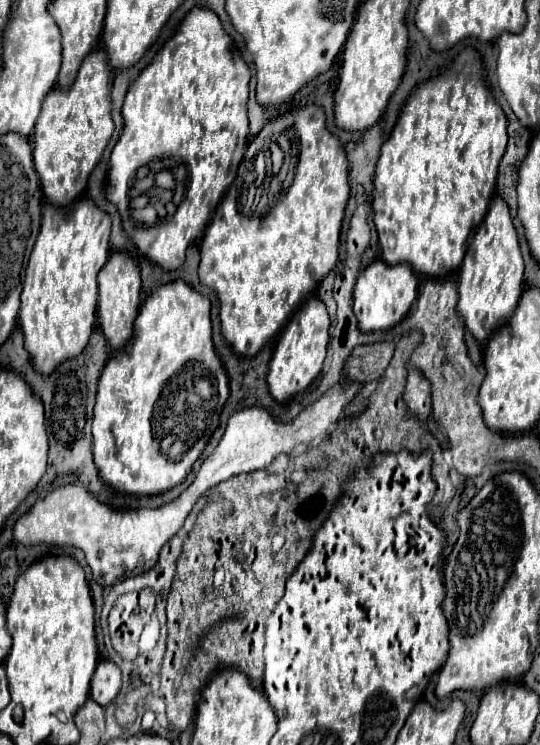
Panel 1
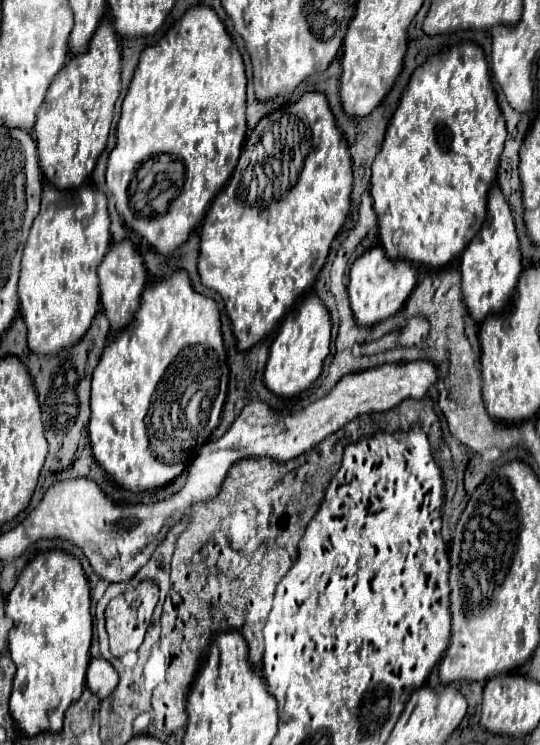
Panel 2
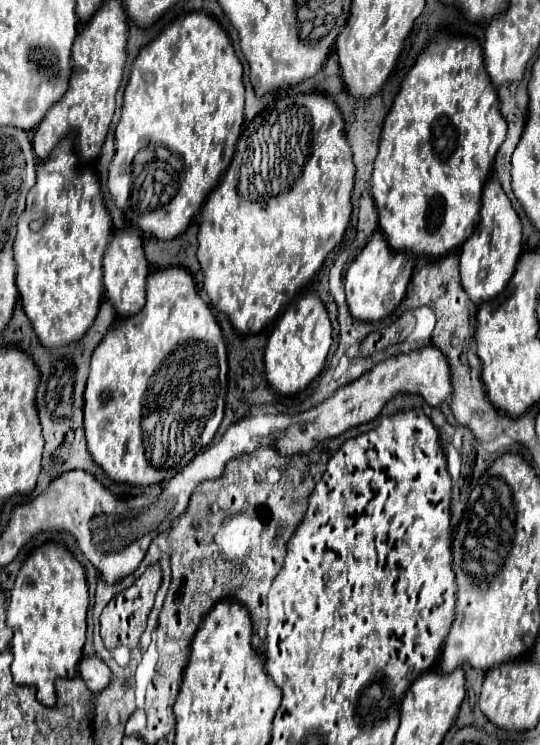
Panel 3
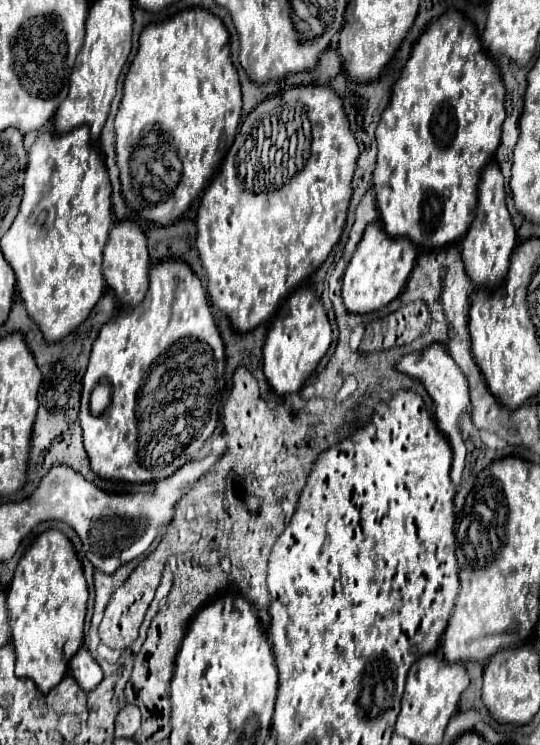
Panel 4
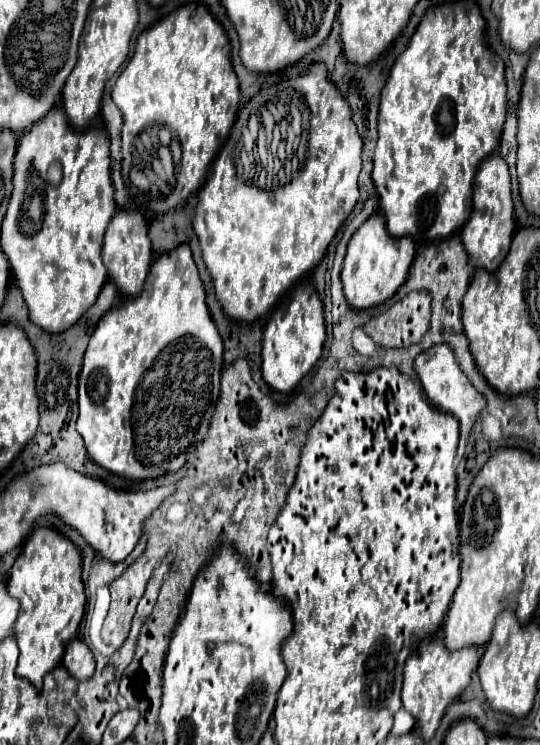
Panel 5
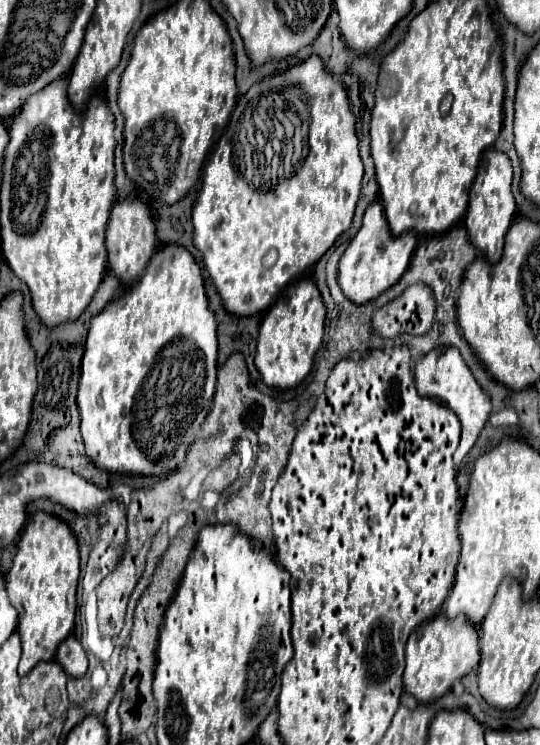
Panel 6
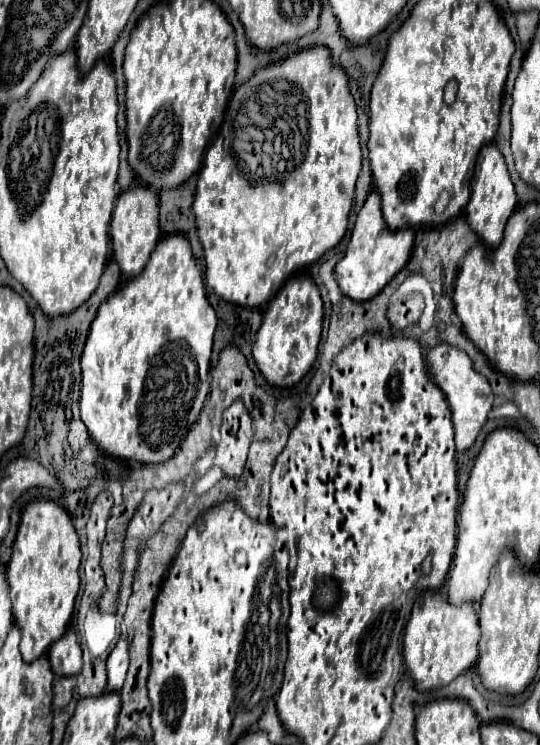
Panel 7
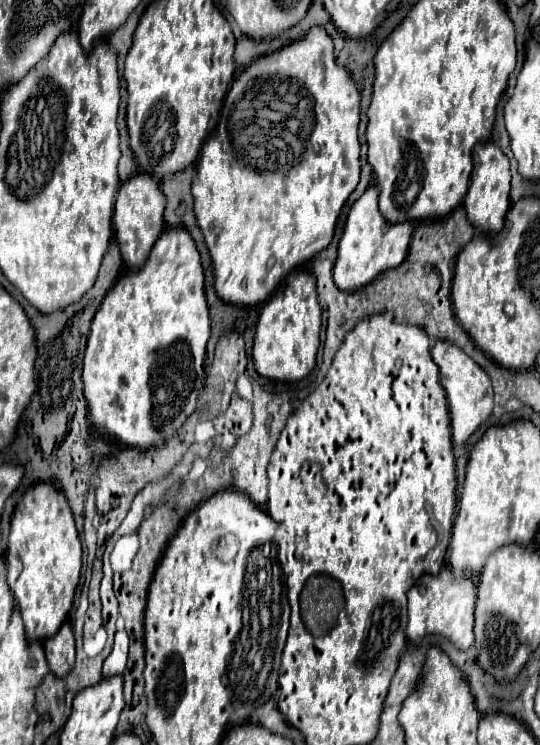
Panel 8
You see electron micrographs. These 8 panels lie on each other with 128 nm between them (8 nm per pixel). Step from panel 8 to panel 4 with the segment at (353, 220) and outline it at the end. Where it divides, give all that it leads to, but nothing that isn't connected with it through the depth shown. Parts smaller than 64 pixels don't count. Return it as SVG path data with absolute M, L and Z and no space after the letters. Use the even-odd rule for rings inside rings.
M378 222L370 224L342 278L342 300L348 312L368 314L388 306L402 290L414 268L416 250L406 238L390 238Z

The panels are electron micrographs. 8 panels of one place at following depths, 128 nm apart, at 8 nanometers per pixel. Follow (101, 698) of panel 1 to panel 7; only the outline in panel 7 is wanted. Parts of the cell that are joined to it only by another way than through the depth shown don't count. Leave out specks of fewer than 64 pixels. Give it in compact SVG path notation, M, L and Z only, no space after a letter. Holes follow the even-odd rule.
M68 630L66 636L62 636L54 646L48 650L48 658L52 664L54 674L58 676L74 676L82 670L82 650L78 636Z

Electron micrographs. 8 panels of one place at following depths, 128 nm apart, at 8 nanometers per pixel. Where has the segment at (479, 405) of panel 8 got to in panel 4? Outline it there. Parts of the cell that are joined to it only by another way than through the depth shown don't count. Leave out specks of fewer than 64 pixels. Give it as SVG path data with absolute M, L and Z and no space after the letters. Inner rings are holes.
M428 346L420 352L406 354L402 358L402 362L396 364L396 370L400 374L406 374L410 378L420 380L424 384L428 396L432 398L438 426L444 432L444 436L448 438L450 448L452 448L452 472L450 472L450 476L452 476L452 482L458 486L460 478L462 478L462 470L464 470L464 458L466 458L466 446L464 446L462 434L458 430L458 420L464 414L464 410L470 406L470 394L468 394L468 386L466 386L466 378L462 374L462 370L450 358L450 354L446 354L446 346Z

